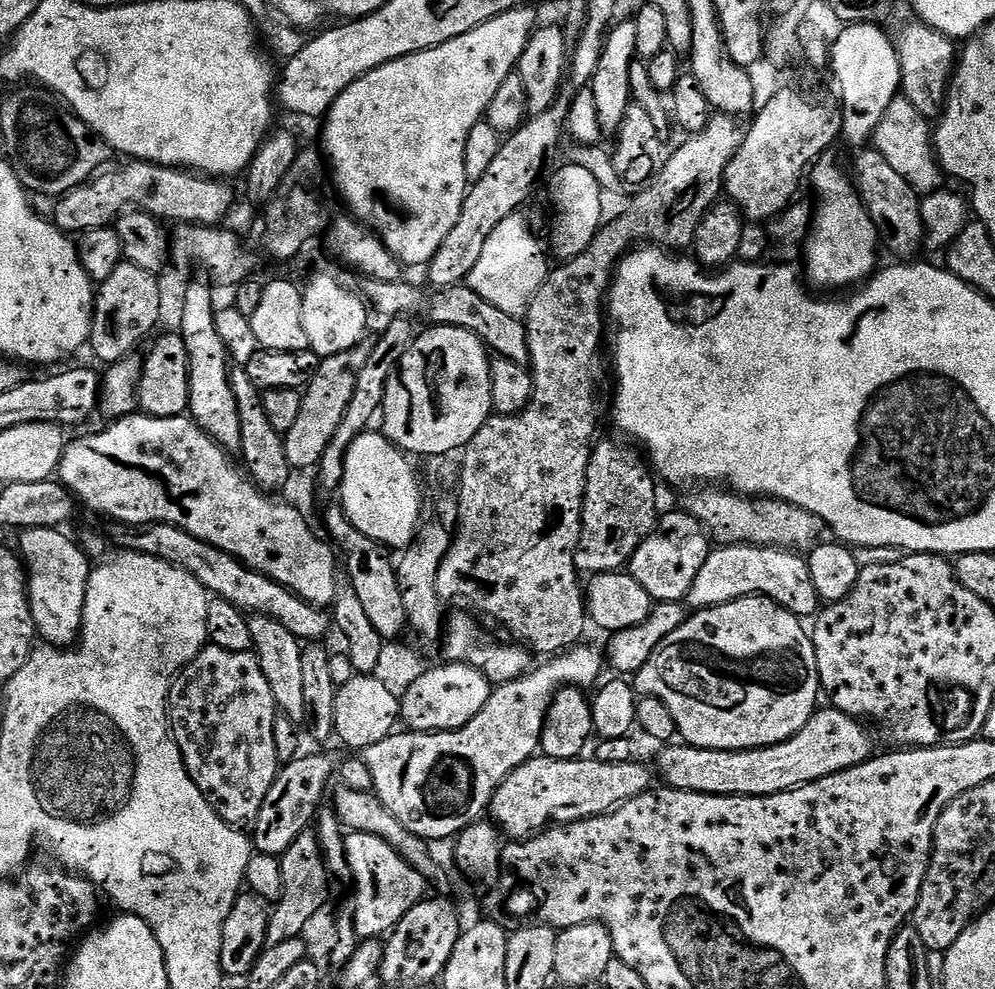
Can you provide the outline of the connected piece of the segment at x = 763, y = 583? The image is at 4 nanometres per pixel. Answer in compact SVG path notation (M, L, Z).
M758 544L713 547L706 562L702 562L702 570L698 570L698 578L694 578L694 584L690 586L686 604L689 609L699 610L729 604L746 596L773 600L799 618L811 617L817 611L818 597L814 590L814 578L810 578L807 559L786 548L762 548Z

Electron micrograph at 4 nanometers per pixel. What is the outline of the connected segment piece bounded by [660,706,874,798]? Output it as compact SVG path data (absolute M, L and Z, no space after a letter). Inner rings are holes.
M828 706L825 709L825 712L823 710L815 711L802 730L798 730L786 742L778 742L774 746L743 748L737 752L716 750L715 748L694 748L683 742L665 747L668 749L660 756L660 776L664 779L661 781L670 788L677 788L683 792L710 794L714 798L718 796L773 796L832 776L835 772L865 764L874 752L872 736L863 728L865 725L857 717L847 716L846 713L839 712L836 708Z

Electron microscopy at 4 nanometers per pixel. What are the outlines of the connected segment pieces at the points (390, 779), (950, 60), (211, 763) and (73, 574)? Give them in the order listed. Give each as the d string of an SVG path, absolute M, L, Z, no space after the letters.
M577 646L553 655L549 664L541 668L533 667L505 684L493 687L490 698L466 726L455 728L453 732L413 732L400 730L387 736L382 742L363 749L362 758L370 770L372 792L416 836L429 841L440 838L456 838L464 828L477 823L487 813L492 795L502 786L502 782L518 766L522 766L541 751L540 739L543 736L544 719L552 699L561 688L578 688L588 690L588 687L600 676L600 671L606 668L606 660L592 648Z
M915 18L909 20L909 24L902 25L900 33L894 36L900 63L900 91L903 99L908 100L920 116L936 118L943 113L948 85L956 71L958 44L951 36L942 35L929 24L921 24Z
M208 644L185 665L171 684L168 691L168 727L172 741L178 746L180 758L194 786L202 790L206 802L210 802L212 809L228 824L244 826L244 823L247 825L255 819L266 792L282 767L274 746L277 715L270 682L266 682L266 674L262 674L262 666L252 650L231 652Z
M25 528L19 533L18 547L26 569L26 595L36 635L45 645L62 649L75 645L81 635L83 604L90 573L88 553L66 533L59 528Z

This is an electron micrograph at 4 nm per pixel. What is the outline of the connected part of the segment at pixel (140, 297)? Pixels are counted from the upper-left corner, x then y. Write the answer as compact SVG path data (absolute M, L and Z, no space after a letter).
M121 262L110 274L110 278L99 281L94 292L92 305L92 335L90 349L107 366L118 362L124 356L135 353L140 347L140 340L157 331L158 314L158 280L157 273L142 270L130 262Z

